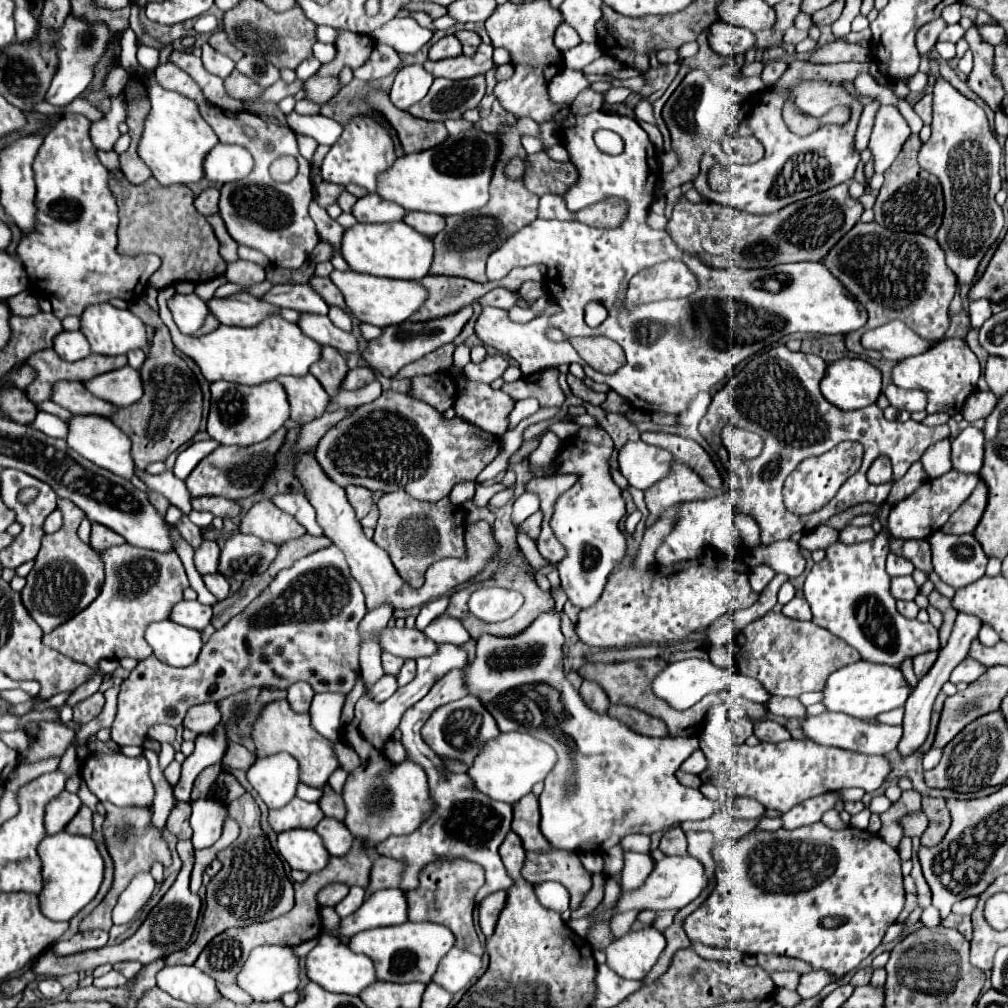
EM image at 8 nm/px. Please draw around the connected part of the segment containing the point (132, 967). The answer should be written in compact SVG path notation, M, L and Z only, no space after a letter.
M119 962L119 964L113 964L113 970L121 972L127 980L131 980L139 972L139 968L141 968L139 962Z

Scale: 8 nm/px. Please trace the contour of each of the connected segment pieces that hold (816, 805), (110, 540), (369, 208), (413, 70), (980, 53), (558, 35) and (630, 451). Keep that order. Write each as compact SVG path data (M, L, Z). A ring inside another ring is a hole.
M825 792L821 796L815 796L815 798L809 798L801 804L797 804L795 808L791 808L789 812L785 812L781 816L783 820L783 828L785 830L795 830L799 826L805 826L805 824L813 824L817 820L821 820L821 816L835 808L835 804L841 802L841 796L839 792Z
M93 524L93 530L91 530L91 546L93 550L107 550L111 546L117 546L117 544L125 544L125 538L121 538L117 532L109 530L107 526L101 526L101 524Z
M367 194L353 206L353 216L359 222L399 222L407 214L399 204L383 200L379 194Z
M421 64L405 66L397 70L397 76L393 80L391 102L401 110L409 110L415 102L425 98L431 84L433 84L433 76L425 72Z
M971 26L963 38L969 42L975 58L975 66L967 78L967 84L981 100L987 102L993 112L997 112L1005 98L1005 88L993 72L993 46L981 42L975 26Z
M561 24L561 26L557 28L557 32L555 32L555 46L557 46L561 52L577 46L579 42L581 42L579 34L577 34L569 24Z
M641 440L627 442L619 450L619 470L627 478L629 486L637 490L651 488L657 480L669 474L673 456L657 446L649 446Z

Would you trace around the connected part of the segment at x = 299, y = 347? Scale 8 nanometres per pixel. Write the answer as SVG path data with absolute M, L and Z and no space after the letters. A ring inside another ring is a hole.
M174 285L159 290L157 302L160 318L171 330L173 344L197 362L197 366L209 382L227 380L245 386L257 386L263 382L277 380L279 376L305 376L311 364L315 364L321 358L321 344L305 336L297 324L291 324L281 316L267 318L265 322L253 328L233 328L221 324L217 330L205 336L183 336L177 330L167 307L167 301L175 294Z

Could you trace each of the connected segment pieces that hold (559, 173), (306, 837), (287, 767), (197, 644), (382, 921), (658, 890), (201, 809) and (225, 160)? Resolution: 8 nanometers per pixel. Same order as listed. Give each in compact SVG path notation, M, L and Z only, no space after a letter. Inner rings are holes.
M545 152L529 156L531 176L527 178L527 188L535 194L565 194L577 182L577 168L571 162L555 162Z
M287 830L277 838L279 854L289 862L293 870L305 870L307 874L319 872L329 862L329 852L315 830Z
M275 754L275 758L259 758L249 770L247 780L257 790L269 810L287 806L299 784L299 762L289 754Z
M173 620L153 622L145 632L145 640L161 662L179 668L191 666L203 648L203 640L197 630Z
M389 888L389 890L377 890L377 894L371 894L361 910L357 914L351 914L349 918L341 920L339 934L351 938L357 932L379 928L379 926L395 926L409 920L409 902L401 888Z
M691 854L687 856L665 856L663 860L655 862L653 872L649 874L649 878L645 880L645 884L629 894L623 894L617 902L617 908L611 914L603 914L601 918L609 918L615 912L623 912L623 910L681 910L683 906L687 906L689 902L693 902L701 890L707 886L707 874L705 874L705 866Z
M207 796L191 802L193 814L191 814L191 828L193 828L193 846L209 848L213 846L223 832L223 824L227 820L227 808L225 802L217 796Z
M217 144L205 158L205 178L215 184L237 182L253 170L249 150L231 144Z

